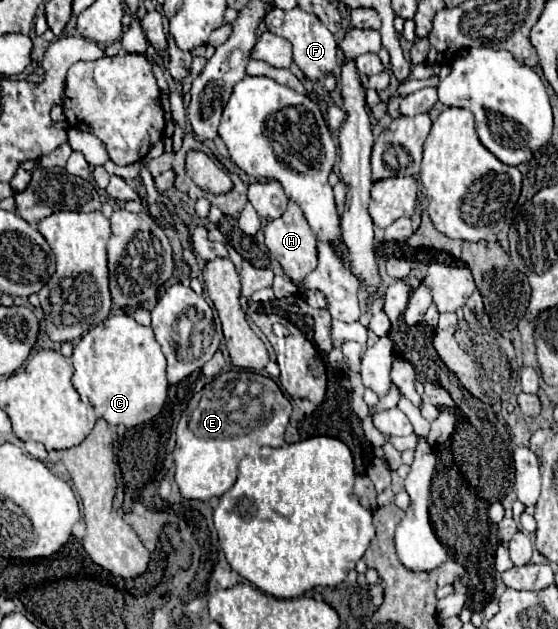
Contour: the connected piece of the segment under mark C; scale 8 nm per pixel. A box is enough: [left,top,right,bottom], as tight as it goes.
[72,314,168,428]

